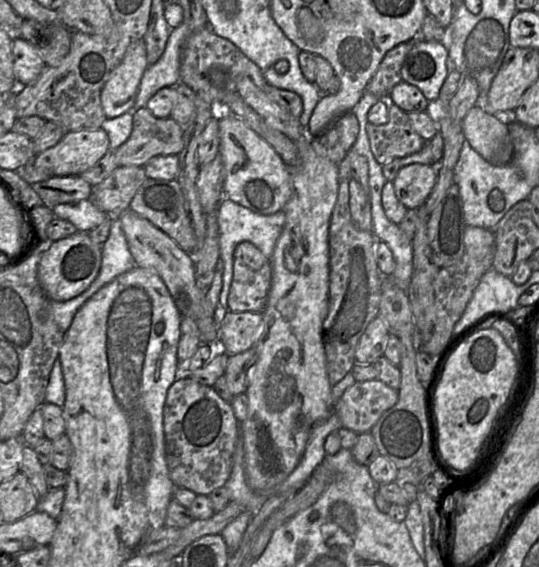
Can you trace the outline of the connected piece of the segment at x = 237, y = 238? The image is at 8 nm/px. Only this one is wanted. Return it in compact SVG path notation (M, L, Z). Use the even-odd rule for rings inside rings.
M227 197L223 198L217 208L217 223L219 227L219 249L223 261L222 289L219 296L219 305L226 311L228 296L233 280L234 251L242 242L249 242L259 249L262 254L271 260L276 243L285 225L286 216L283 210L271 215L259 215L245 208Z

